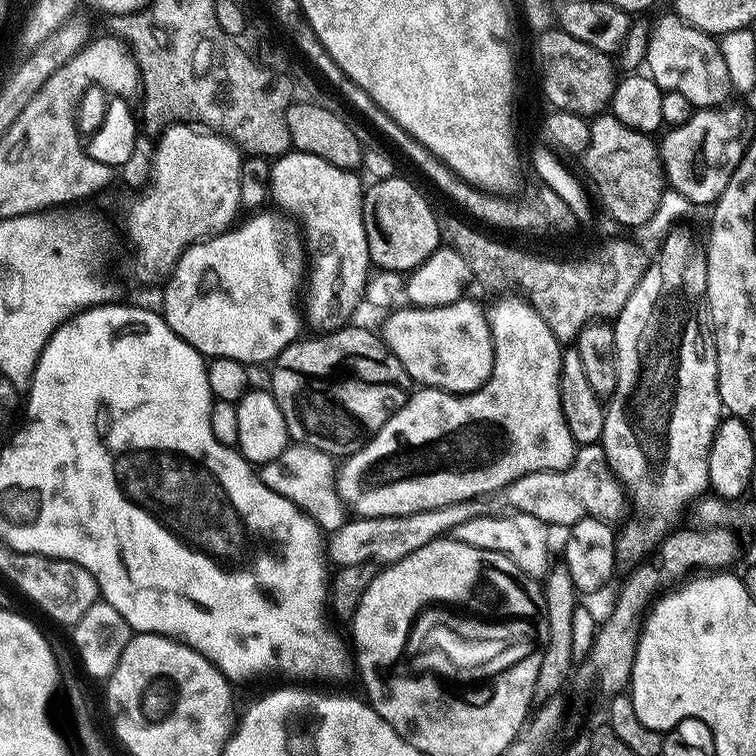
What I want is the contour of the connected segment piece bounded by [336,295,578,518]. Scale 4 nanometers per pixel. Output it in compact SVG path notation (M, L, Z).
M519 295L516 296L504 296L492 309L490 307L487 309L488 325L492 331L492 341L494 342L494 366L490 378L478 391L453 394L425 387L413 391L406 406L402 406L402 410L395 412L386 422L386 426L382 426L382 430L378 430L358 451L352 453L339 465L336 474L336 493L349 513L355 514L357 517L378 518L379 516L405 516L422 510L434 510L438 506L450 506L454 502L488 498L491 492L499 493L518 478L531 472L560 472L563 468L571 466L572 459L576 457L578 445L574 442L574 438L570 434L570 426L566 426L566 418L562 414L562 402L560 401L562 344L539 316L538 310L532 308L528 300Z

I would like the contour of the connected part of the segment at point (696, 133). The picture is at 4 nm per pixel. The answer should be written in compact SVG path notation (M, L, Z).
M732 103L697 108L686 122L669 127L659 137L660 165L664 168L667 187L683 196L689 205L715 205L722 190L726 190L726 182L730 182L734 170L738 170L738 162L742 162L748 143L754 138L747 110Z

